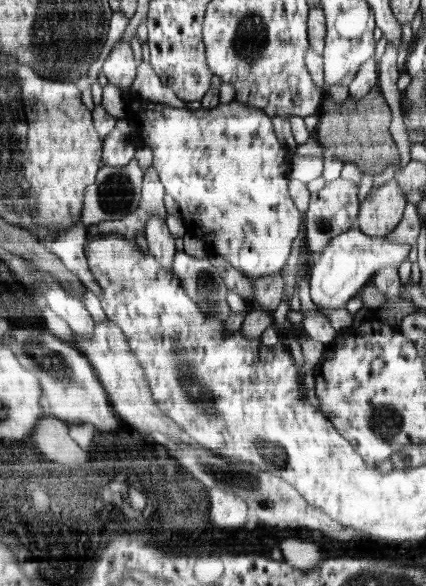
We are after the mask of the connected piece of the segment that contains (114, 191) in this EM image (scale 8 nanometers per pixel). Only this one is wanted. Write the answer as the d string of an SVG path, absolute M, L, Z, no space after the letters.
M135 158L123 167L102 165L95 183L85 188L82 222L88 227L105 220L120 220L129 216L140 204L143 175Z

